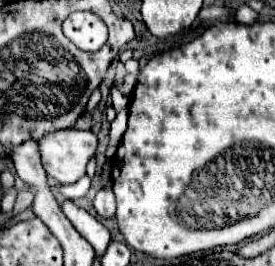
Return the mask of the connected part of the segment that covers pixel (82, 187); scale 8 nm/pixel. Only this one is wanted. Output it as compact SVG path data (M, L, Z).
M85 175L85 177L81 177L77 183L61 185L59 191L61 191L61 195L63 195L65 199L79 199L79 197L83 197L83 195L89 191L89 187L91 187L91 179Z

